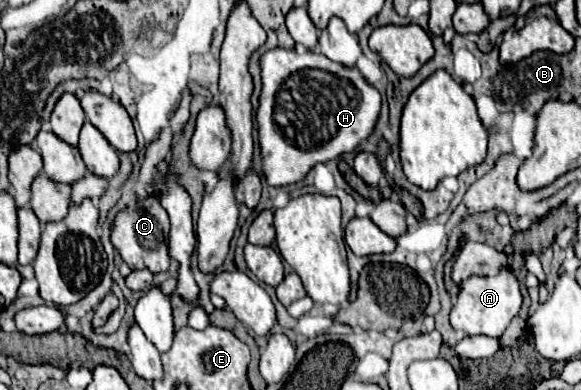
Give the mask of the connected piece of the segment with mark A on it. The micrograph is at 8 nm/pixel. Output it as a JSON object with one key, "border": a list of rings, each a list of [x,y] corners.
{"border":[[[509,268],[499,270],[495,276],[471,276],[463,282],[459,282],[459,294],[455,296],[455,306],[451,310],[451,326],[455,330],[461,330],[465,336],[493,336],[499,338],[505,328],[509,326],[511,318],[519,314],[521,308],[521,290],[519,290],[519,280]]]}

